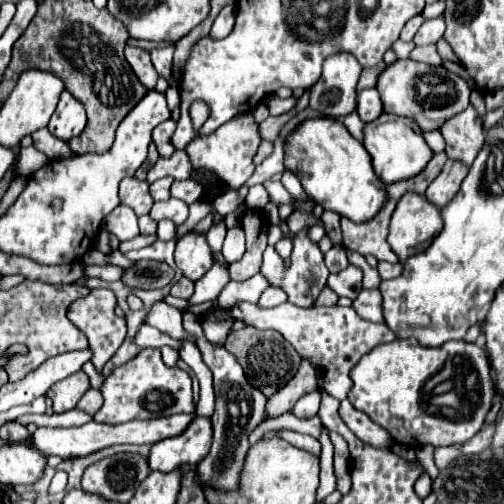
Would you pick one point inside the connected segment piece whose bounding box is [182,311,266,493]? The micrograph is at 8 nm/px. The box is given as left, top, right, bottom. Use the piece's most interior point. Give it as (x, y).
(239, 407)

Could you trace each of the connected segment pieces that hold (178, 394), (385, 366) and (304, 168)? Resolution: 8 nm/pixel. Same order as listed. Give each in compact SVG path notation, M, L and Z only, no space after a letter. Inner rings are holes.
M142 349L134 359L116 367L108 377L104 377L100 391L104 395L104 405L94 415L94 421L108 425L120 425L132 419L190 413L190 409L194 409L190 375L178 367L166 367L162 363L160 349Z
M396 339L392 343L384 343L374 347L366 357L354 365L350 371L352 389L348 391L350 403L364 411L374 423L390 433L396 443L402 445L432 445L446 447L472 439L484 425L486 413L492 407L494 399L494 383L490 377L490 363L486 357L486 349L476 343L466 343L462 339L448 341L440 347L422 347L414 339Z
M306 119L284 141L284 167L294 173L314 203L336 211L354 223L370 221L386 203L384 183L376 177L370 155L336 119Z

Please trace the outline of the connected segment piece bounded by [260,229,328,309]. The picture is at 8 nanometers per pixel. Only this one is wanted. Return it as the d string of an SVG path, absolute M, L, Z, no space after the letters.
M302 229L300 233L296 233L296 237L292 241L294 241L294 251L292 251L290 266L288 268L284 267L283 259L278 255L275 248L267 246L263 253L263 262L260 271L267 278L270 286L282 289L288 295L288 301L292 305L308 309L308 307L314 305L314 301L318 299L320 291L326 287L328 269L324 265L324 257L322 257L320 249L318 249L318 245L308 239L306 229Z

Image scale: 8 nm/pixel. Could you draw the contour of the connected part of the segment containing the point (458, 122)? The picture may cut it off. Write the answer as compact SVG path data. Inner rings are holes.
M468 105L462 113L450 117L450 121L440 127L440 133L446 139L446 155L466 165L472 165L484 145L482 117L472 105Z

